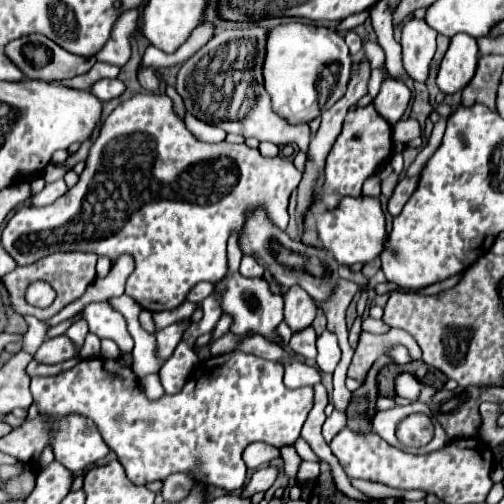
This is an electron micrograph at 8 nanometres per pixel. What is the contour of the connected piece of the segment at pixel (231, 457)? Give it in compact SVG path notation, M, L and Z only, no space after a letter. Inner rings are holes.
M107 301L88 304L83 309L84 319L89 331L98 337L111 339L120 348L118 358L88 358L82 360L78 366L74 366L68 372L62 372L58 376L48 378L32 378L30 390L34 396L34 402L38 406L40 416L50 418L64 418L68 414L80 414L90 418L106 442L106 446L116 452L120 464L124 466L128 478L134 484L146 484L152 480L164 480L168 474L174 472L194 472L202 482L208 482L212 486L220 486L228 492L240 490L246 480L246 468L242 462L242 450L250 442L266 442L274 448L292 446L302 430L302 424L312 410L314 400L314 388L296 388L290 390L282 382L284 368L278 362L262 360L254 354L246 352L228 352L222 356L212 356L208 360L202 360L196 368L196 376L190 378L184 388L178 394L164 394L164 398L148 400L142 388L136 382L136 374L132 370L132 364L124 358L124 354L132 352L132 336L127 329L125 318L112 308Z

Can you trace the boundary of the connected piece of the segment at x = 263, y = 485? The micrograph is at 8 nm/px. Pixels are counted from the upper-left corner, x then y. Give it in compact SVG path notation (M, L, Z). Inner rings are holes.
M274 466L258 468L258 470L252 474L250 484L246 484L246 486L242 488L242 492L240 492L240 494L242 494L244 498L252 498L252 496L254 496L254 494L258 494L258 492L266 492L266 490L274 484L276 476L278 476L278 470L276 470Z

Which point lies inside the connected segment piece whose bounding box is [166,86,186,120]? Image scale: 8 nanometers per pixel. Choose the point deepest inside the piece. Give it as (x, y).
(179, 109)

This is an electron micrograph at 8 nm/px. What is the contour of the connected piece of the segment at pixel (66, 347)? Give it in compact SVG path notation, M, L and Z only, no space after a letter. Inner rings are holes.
M62 334L56 338L44 340L44 344L34 354L34 360L42 362L42 364L58 364L58 362L74 358L76 354L78 354L78 350L76 350L74 342L66 334Z

